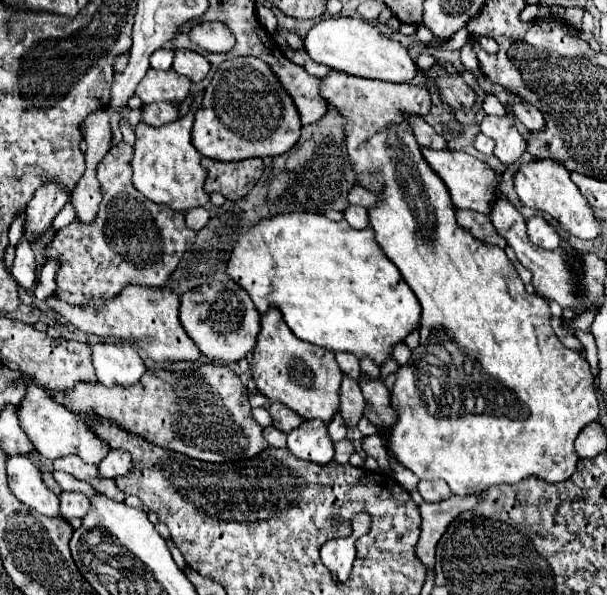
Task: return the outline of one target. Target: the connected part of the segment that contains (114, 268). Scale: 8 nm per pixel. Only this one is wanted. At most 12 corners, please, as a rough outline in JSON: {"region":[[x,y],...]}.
{"region":[[125,141],[97,165],[91,225],[55,231],[53,295],[69,305],[161,287],[185,215],[131,183]]}

